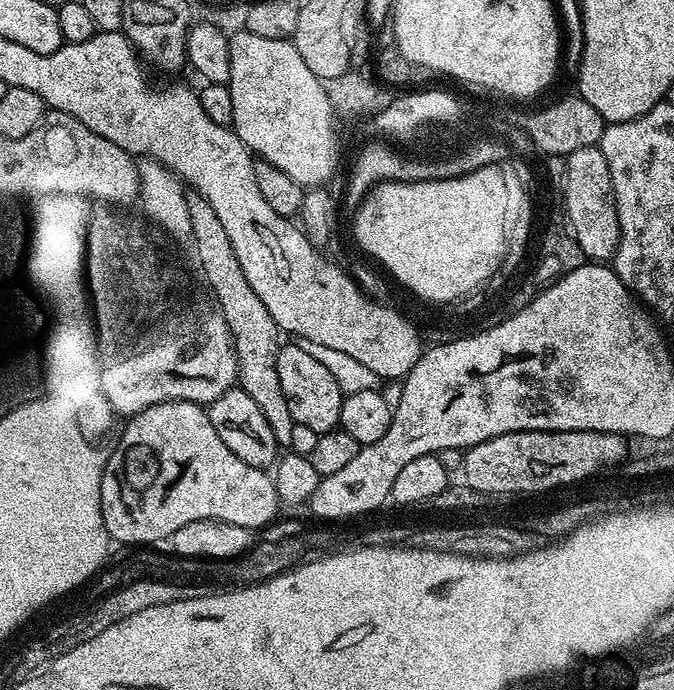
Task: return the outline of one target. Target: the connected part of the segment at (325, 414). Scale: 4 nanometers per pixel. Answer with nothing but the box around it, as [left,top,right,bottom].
[276,342,345,434]

